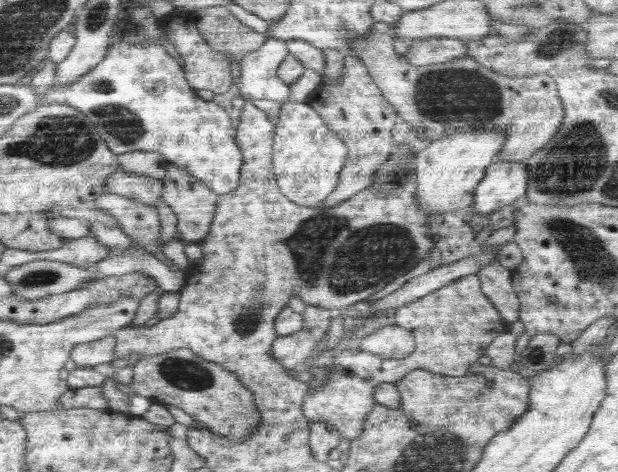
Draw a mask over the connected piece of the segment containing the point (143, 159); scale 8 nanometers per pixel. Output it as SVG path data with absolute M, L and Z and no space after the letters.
M132 151L117 156L119 167L136 175L146 175L157 180L165 176L170 164L161 153L154 151Z

